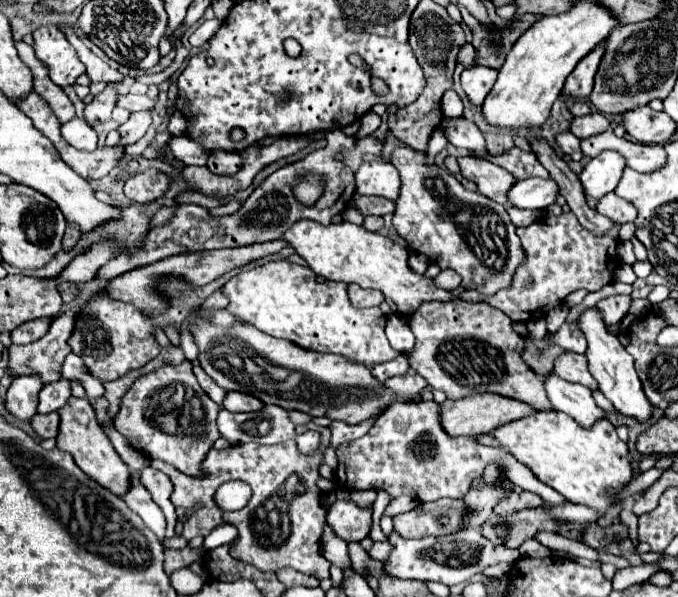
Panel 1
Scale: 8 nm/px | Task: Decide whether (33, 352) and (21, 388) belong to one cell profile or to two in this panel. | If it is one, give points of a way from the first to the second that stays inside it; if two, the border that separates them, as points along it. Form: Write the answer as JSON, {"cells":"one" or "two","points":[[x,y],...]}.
{"cells":"two","points":[[13,378],[23,377],[24,375],[38,376],[43,385]]}

